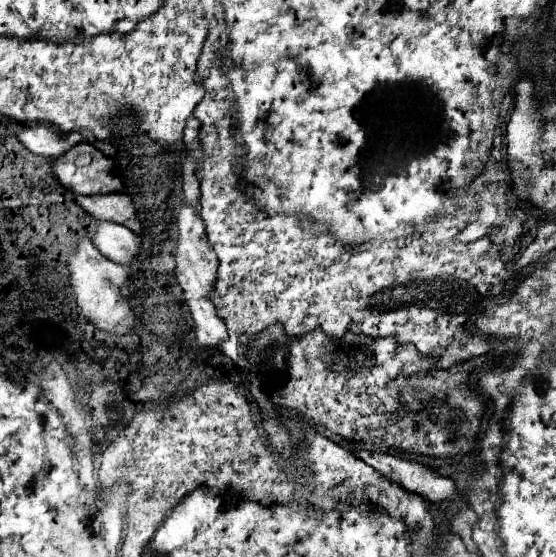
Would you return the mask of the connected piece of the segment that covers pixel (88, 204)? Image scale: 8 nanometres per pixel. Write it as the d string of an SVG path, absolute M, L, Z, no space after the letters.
M114 192L114 194L102 194L102 196L100 194L98 196L76 196L76 200L96 220L124 224L136 234L144 232L144 224L140 222L134 202L128 194Z

